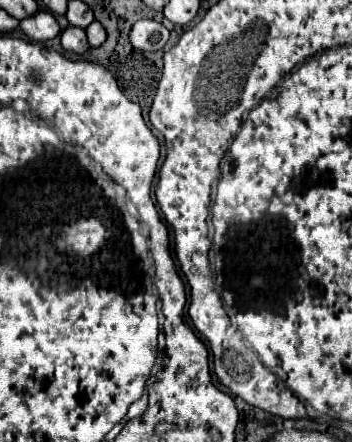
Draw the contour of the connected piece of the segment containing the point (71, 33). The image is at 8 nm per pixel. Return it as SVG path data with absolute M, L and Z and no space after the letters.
M69 25L61 33L61 45L63 45L65 51L73 51L73 53L85 53L89 49L85 31L79 29L79 27L73 27L73 25Z

